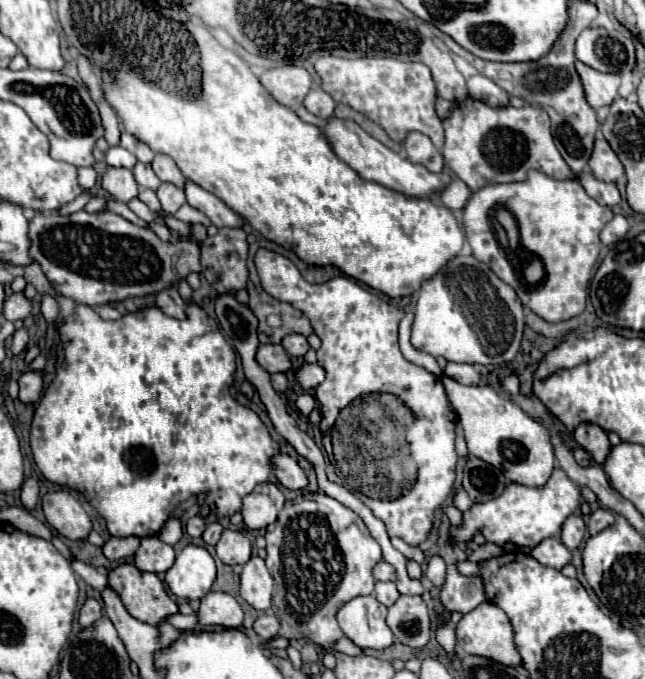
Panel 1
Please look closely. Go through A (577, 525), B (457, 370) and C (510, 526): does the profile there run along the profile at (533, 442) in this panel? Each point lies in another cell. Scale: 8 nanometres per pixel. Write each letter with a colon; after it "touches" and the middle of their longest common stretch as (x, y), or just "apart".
A: apart
B: touches (459, 382)
C: touches (534, 486)

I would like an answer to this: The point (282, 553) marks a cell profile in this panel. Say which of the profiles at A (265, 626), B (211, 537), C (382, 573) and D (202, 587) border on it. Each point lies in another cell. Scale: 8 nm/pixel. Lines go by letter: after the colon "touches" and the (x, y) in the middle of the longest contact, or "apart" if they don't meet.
A: touches (278, 621)
B: apart
C: touches (372, 569)
D: apart

